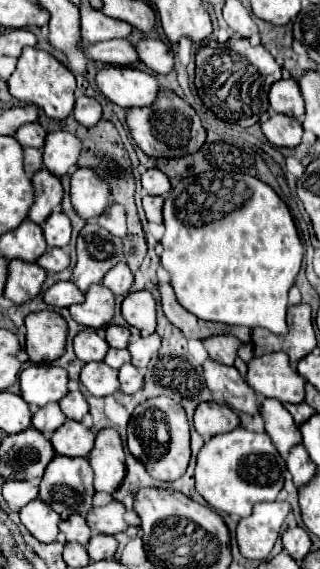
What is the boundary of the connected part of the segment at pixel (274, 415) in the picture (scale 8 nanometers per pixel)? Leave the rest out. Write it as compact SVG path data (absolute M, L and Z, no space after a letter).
M259 397L259 407L261 407L259 415L265 421L265 433L269 433L271 441L277 447L277 451L281 453L281 457L287 459L291 447L301 443L299 427L295 425L289 411L277 399Z

